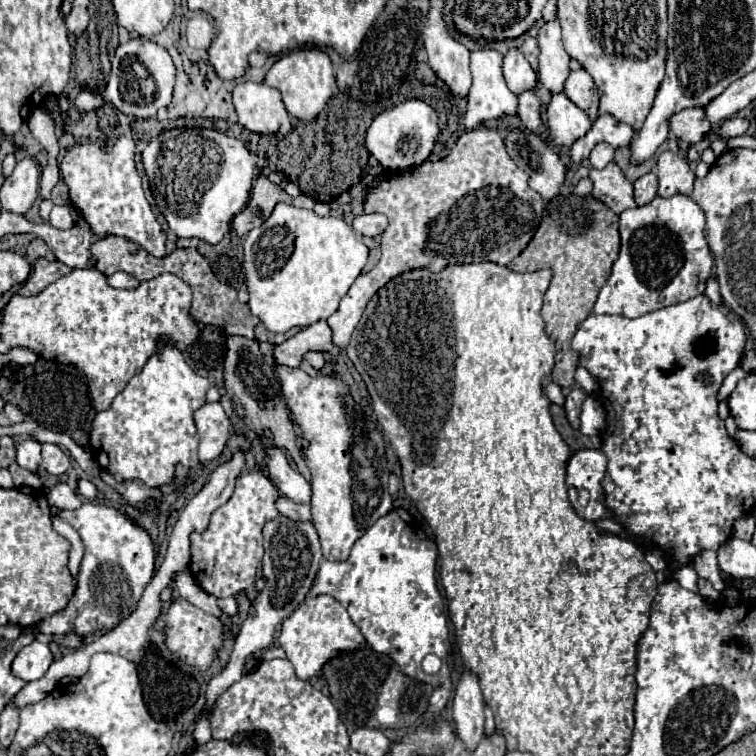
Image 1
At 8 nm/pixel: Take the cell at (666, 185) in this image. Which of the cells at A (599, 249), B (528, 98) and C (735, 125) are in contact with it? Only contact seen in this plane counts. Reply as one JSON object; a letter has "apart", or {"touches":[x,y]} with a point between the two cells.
{"A":"apart","B":"apart","C":"apart"}

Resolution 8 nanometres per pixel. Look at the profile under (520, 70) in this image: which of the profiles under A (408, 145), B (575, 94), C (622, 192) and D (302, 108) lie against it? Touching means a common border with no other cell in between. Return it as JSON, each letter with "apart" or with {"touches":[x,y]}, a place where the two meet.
{"A":"apart","B":"apart","C":"apart","D":"apart"}

